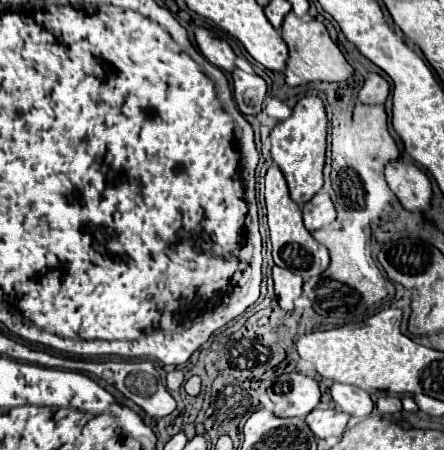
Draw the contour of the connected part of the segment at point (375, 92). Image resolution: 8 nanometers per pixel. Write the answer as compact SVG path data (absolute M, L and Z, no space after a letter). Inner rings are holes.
M369 74L359 92L359 102L365 102L367 106L371 104L383 106L387 96L389 96L389 84L385 82L385 78L381 78L379 74Z

